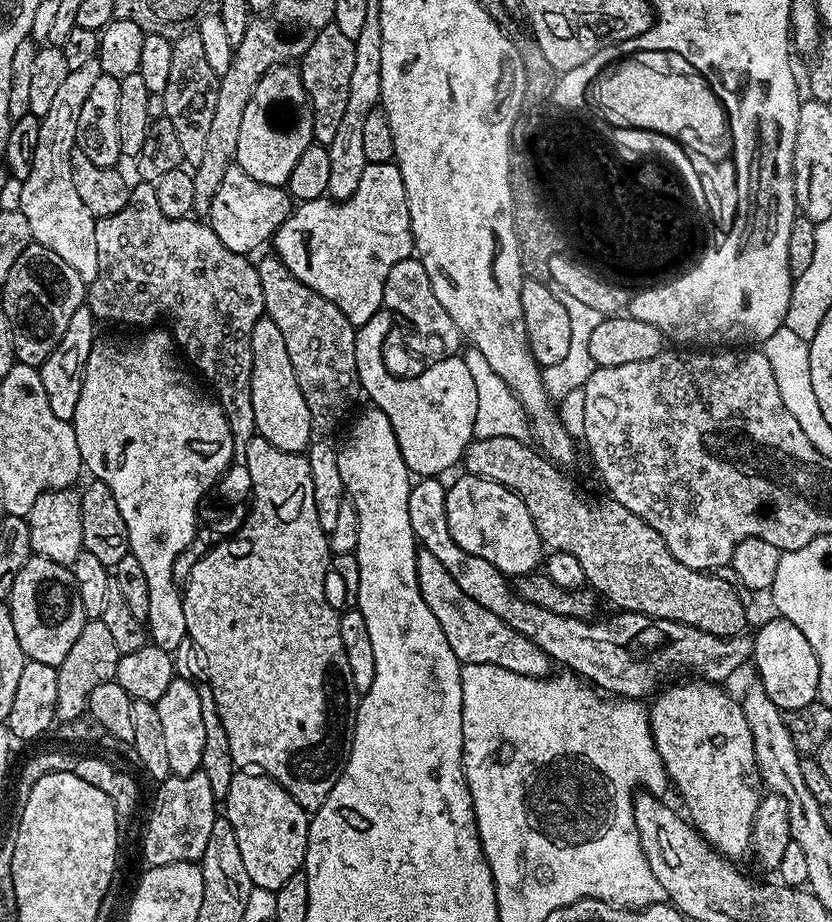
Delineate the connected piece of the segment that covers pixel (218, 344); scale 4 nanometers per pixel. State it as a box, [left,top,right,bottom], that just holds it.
[86,183,264,450]

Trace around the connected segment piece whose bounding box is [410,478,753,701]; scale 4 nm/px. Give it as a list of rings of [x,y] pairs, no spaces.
[[[420,478],[413,483],[410,490],[410,526],[417,541],[430,550],[442,566],[446,566],[454,582],[458,582],[458,586],[462,586],[462,590],[478,602],[478,606],[486,606],[490,614],[498,614],[506,626],[514,626],[518,634],[526,634],[526,638],[537,644],[557,665],[564,664],[560,666],[583,678],[601,693],[643,701],[644,696],[651,697],[665,683],[663,680],[679,668],[689,668],[692,674],[701,674],[709,682],[727,682],[738,666],[749,663],[753,637],[748,634],[715,636],[682,622],[654,620],[641,612],[621,611],[616,614],[620,616],[612,616],[609,620],[579,620],[550,614],[550,610],[542,610],[542,606],[526,602],[516,593],[509,577],[490,566],[486,558],[478,558],[462,550],[462,546],[454,542],[446,522],[447,493],[445,481],[440,478]]]

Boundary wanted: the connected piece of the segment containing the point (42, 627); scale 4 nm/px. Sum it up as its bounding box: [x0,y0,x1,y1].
[6,554,86,664]

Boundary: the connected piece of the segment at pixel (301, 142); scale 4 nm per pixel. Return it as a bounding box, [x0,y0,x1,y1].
[235,66,314,188]

